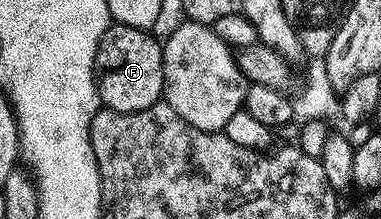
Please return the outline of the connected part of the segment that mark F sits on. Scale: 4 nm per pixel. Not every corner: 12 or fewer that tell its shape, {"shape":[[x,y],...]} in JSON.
{"shape":[[145,28],[104,30],[94,67],[101,103],[159,103],[162,44]]}

